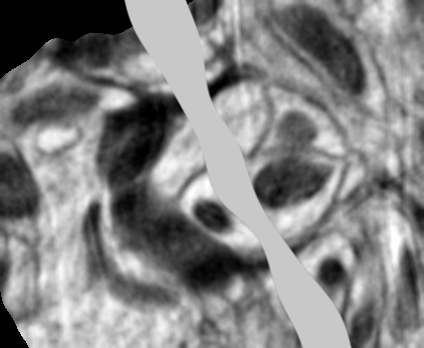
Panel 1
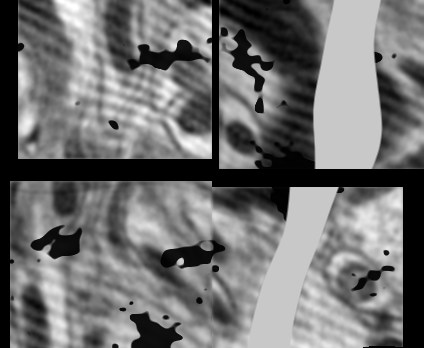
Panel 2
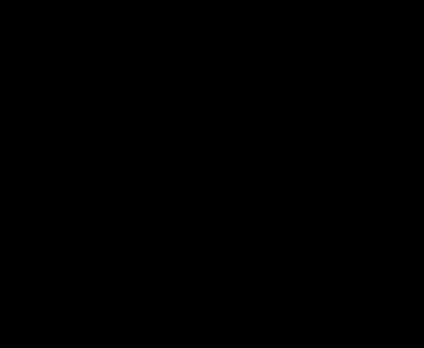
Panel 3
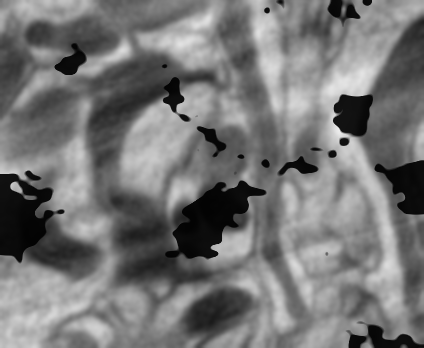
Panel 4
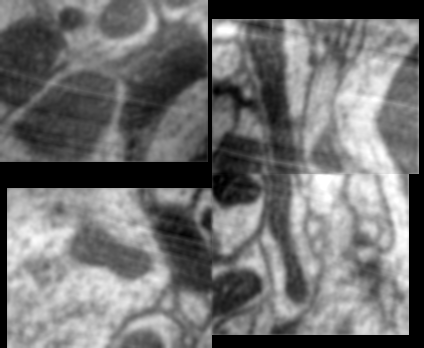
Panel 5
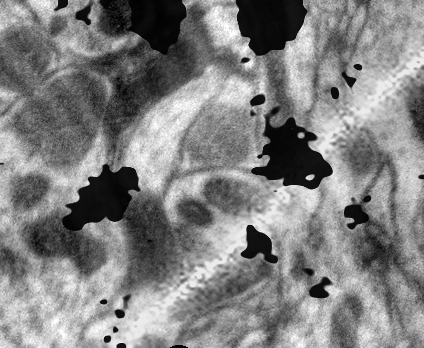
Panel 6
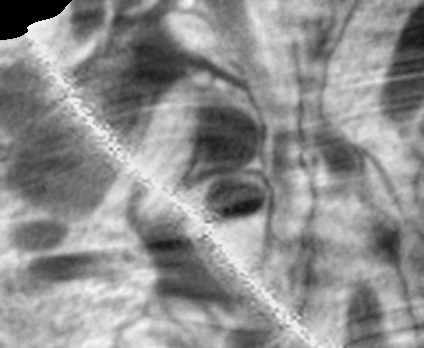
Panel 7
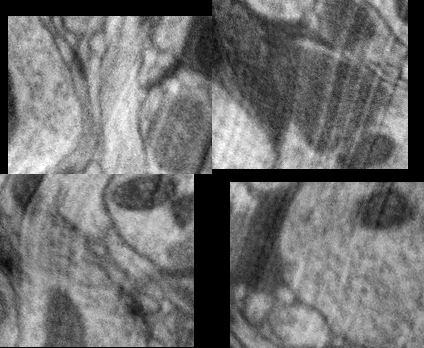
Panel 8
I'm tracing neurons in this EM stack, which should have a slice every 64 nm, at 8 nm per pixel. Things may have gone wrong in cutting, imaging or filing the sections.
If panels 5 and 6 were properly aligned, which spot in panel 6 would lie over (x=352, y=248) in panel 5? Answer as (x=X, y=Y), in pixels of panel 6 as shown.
(x=353, y=243)

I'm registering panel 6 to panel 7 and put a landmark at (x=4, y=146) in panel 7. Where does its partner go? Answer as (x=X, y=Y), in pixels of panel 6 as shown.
(x=3, y=99)

